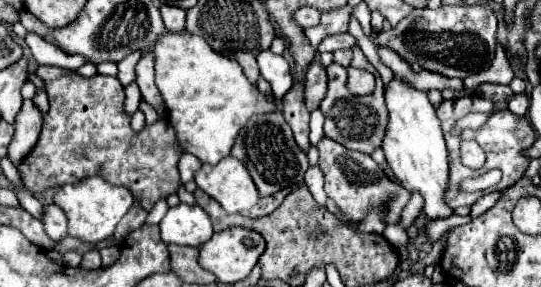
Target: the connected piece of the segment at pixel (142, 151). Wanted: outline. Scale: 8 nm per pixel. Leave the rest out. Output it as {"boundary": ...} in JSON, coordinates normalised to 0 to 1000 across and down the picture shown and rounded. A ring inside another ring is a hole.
{"boundary":[[[74,226],[67,247],[85,289],[92,387],[81,408],[74,484],[59,533],[33,582],[44,645],[74,679],[92,652],[140,638],[159,617],[189,617],[207,645],[226,645],[277,735],[296,686],[329,666],[333,610],[325,596],[333,505],[322,449],[307,422],[266,443],[259,463],[240,449],[240,408],[229,394],[229,303],[214,268],[174,261],[155,275],[126,240]]]}

